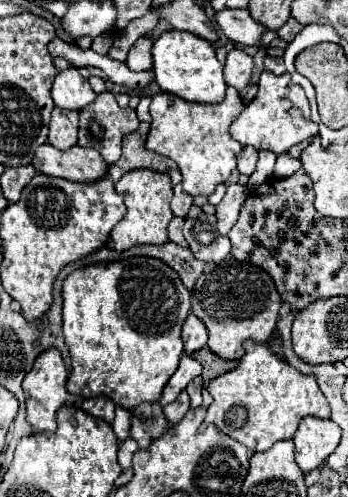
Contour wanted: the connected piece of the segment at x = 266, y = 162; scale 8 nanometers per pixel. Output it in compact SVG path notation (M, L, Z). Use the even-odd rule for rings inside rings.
M259 151L259 161L257 161L257 169L253 171L253 175L249 177L249 183L247 187L253 191L257 189L261 183L265 183L267 179L271 179L273 175L273 167L275 167L275 159L277 155L275 153L269 153L269 151Z

